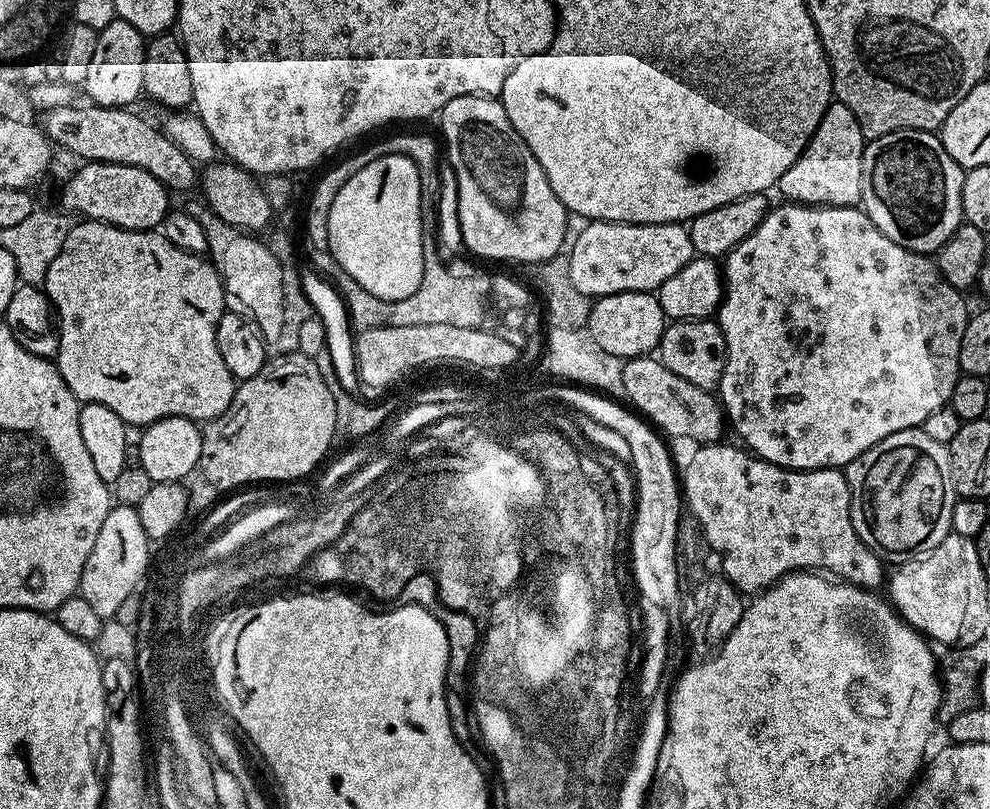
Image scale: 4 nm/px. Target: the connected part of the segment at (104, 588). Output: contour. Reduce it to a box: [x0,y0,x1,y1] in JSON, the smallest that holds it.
[78,503,150,618]

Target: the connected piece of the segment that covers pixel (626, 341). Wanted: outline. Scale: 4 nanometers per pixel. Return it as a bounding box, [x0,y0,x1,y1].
[587,292,666,358]

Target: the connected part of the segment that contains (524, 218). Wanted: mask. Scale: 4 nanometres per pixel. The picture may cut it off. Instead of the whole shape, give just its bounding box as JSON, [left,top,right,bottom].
[438,96,570,266]

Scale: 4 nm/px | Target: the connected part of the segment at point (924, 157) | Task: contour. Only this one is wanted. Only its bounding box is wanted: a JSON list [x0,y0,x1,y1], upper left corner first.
[860,130,965,254]

